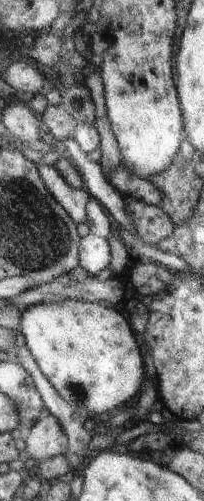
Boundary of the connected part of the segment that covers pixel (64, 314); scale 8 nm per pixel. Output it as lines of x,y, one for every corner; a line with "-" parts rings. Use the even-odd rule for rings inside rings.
67,299
67,300
55,300
55,302
43,302
42,304
35,304
35,306
29,306
27,310
21,315
20,320
20,330
26,337
27,348
30,349
32,355
39,362
41,370
45,372
45,376
54,382
55,388
61,392
61,396
67,400
67,402
73,402
83,406
83,408
89,408
93,415
95,414
107,414
107,412
113,412
115,408
121,408
123,404
131,402
133,398
139,396
143,384
145,384
145,358
143,358
143,350
137,342
136,332
133,332
131,328
131,322
121,314
117,312
116,308
110,304
91,302
91,301
81,301
77,299

